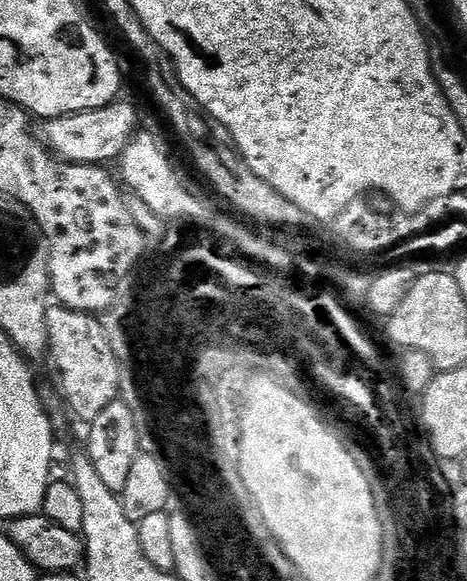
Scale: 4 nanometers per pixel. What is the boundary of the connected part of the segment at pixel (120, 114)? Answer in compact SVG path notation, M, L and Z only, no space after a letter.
M123 100L112 101L104 108L94 111L72 113L47 121L44 127L44 140L49 149L60 159L76 164L108 164L119 159L137 131L138 116L135 108Z

